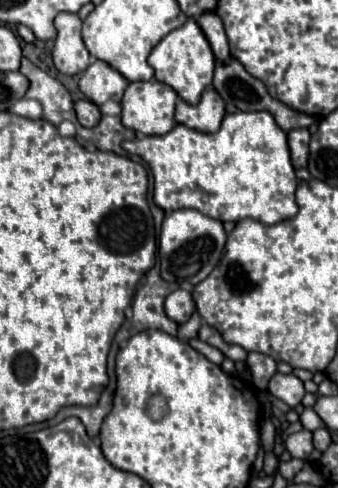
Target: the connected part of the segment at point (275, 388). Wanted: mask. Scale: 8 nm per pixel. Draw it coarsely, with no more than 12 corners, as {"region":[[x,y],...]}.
{"region":[[293,374],[269,380],[275,398],[297,406],[305,396],[303,382]]}

